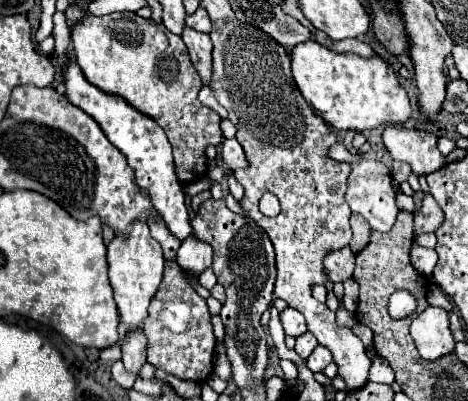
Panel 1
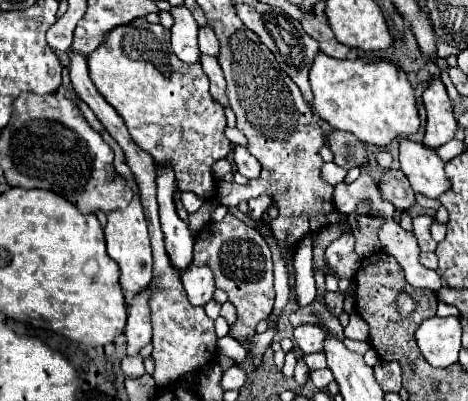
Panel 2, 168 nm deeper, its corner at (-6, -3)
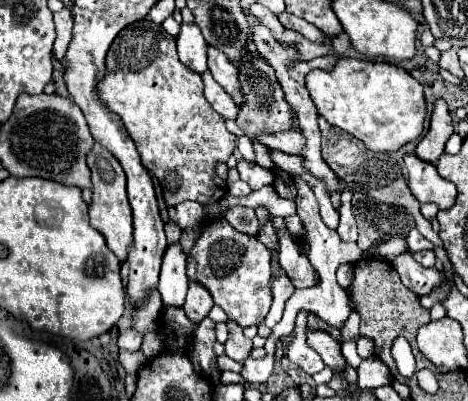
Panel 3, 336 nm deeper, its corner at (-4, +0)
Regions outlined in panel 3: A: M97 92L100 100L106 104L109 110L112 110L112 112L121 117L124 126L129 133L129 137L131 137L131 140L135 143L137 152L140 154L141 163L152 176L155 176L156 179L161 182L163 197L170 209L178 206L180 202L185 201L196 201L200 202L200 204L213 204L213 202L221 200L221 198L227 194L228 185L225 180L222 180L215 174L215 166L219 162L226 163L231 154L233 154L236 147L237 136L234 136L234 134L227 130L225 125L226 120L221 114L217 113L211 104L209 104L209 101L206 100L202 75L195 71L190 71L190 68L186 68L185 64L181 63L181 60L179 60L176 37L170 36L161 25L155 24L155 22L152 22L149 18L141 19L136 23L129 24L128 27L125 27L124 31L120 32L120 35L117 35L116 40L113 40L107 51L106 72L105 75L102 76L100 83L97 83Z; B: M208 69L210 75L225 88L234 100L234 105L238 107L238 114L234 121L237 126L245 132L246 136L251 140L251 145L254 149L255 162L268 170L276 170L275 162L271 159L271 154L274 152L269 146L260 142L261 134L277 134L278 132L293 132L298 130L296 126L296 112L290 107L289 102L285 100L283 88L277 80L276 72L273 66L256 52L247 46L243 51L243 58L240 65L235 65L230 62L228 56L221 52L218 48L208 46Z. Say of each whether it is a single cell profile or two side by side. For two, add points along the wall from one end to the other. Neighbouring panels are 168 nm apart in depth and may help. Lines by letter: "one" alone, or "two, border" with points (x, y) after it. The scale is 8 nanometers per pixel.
A: one
B: two, border (238, 67), (239, 90), (243, 95), (243, 102), (238, 107)

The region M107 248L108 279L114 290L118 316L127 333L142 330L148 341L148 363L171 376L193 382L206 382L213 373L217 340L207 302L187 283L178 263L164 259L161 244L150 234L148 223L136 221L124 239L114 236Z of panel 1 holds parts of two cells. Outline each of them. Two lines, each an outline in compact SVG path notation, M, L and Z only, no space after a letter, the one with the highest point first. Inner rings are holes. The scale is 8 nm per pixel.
M136 221L124 239L114 236L107 248L108 279L114 290L118 316L127 333L140 331L149 316L149 305L163 281L165 263L161 244L150 234L148 223Z
M166 261L163 281L142 328L148 341L148 363L181 380L206 382L213 373L217 345L209 313L207 302L187 283L178 263Z

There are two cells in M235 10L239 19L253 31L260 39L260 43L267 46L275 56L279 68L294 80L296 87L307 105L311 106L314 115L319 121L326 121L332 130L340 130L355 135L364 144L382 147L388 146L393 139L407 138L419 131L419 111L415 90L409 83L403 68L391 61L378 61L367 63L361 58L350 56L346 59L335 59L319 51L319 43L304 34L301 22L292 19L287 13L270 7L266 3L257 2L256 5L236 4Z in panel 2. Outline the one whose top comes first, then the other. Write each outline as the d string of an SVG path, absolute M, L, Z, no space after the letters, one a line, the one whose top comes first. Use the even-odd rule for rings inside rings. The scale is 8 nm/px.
M257 2L256 5L236 4L235 10L243 24L253 31L259 37L260 43L267 46L268 51L271 51L275 56L279 68L283 69L285 74L294 80L305 103L312 106L314 97L308 83L308 76L315 56L320 53L319 43L315 42L315 39L312 39L309 35L304 34L301 22L292 19L287 13L275 7L266 5L266 3Z
M320 52L315 56L308 83L314 97L311 110L316 118L319 121L326 121L332 130L352 133L364 144L376 145L384 149L393 139L407 138L419 131L421 121L419 121L414 87L409 83L405 70L391 61L373 59L373 63L367 63L353 56L335 59Z

